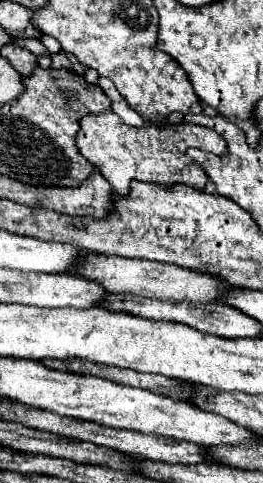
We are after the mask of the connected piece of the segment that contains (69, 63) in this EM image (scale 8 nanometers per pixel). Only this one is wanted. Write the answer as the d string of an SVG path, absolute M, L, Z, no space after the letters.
M60 51L56 55L52 55L52 67L54 69L66 69L66 71L72 71L76 75L84 75L86 73L86 67L78 63L78 59L74 59L70 53L66 51Z

